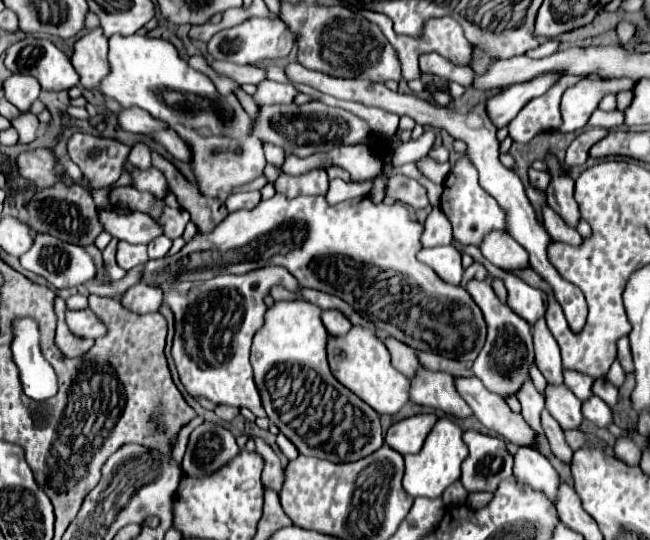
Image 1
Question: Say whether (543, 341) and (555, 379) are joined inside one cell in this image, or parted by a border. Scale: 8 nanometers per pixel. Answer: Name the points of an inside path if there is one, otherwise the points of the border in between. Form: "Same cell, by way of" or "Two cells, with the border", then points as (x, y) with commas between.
Same cell, by way of (555, 362)

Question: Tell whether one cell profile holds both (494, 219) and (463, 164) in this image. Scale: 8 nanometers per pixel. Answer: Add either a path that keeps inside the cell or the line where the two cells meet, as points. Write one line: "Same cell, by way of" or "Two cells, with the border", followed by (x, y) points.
Same cell, by way of (481, 208)

